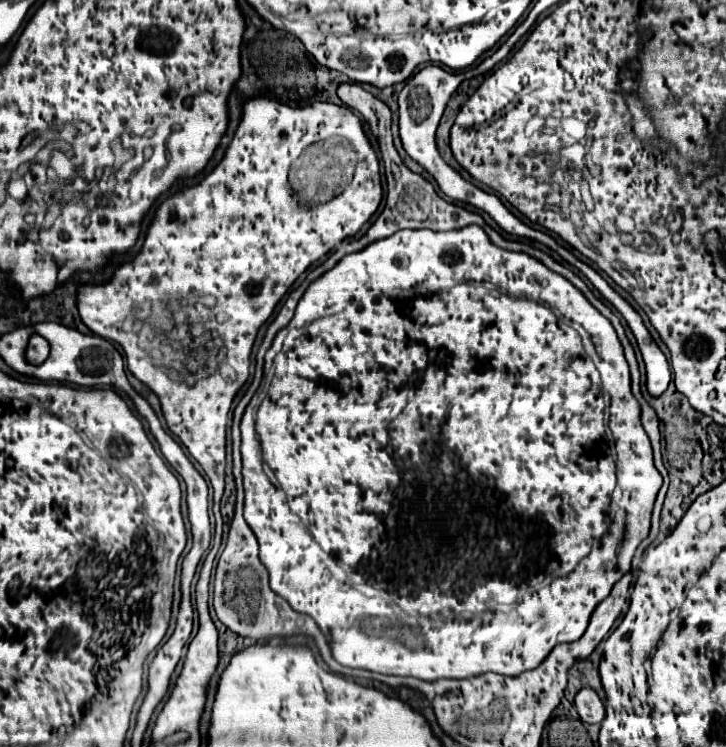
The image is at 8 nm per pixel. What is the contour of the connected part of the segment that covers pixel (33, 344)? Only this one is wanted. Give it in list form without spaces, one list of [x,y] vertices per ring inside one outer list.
[[[31,335],[29,339],[29,347],[27,347],[27,359],[29,363],[43,363],[43,359],[47,359],[49,355],[49,343],[45,337],[41,335]]]

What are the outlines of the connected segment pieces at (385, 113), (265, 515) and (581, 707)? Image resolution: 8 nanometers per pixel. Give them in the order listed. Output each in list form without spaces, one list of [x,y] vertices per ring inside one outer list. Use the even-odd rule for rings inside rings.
[[[341,83],[337,93],[347,107],[361,113],[371,133],[375,135],[377,143],[379,143],[379,137],[391,137],[391,131],[385,131],[383,135],[379,135],[379,121],[391,121],[391,110],[381,99],[377,99],[357,83]]]
[[[467,225],[467,227],[455,229],[455,231],[401,229],[401,231],[393,233],[391,237],[375,241],[375,243],[367,245],[365,249],[361,249],[357,253],[349,253],[333,269],[325,271],[321,277],[317,277],[307,287],[307,291],[303,293],[301,301],[297,305],[295,317],[305,319],[305,323],[301,325],[301,321],[291,319],[291,325],[283,327],[275,335],[273,345],[269,347],[271,367],[264,366],[264,375],[261,384],[255,396],[246,407],[240,423],[240,452],[245,492],[244,518],[249,523],[251,531],[255,533],[255,537],[257,537],[259,561],[269,571],[269,585],[271,585],[271,589],[277,595],[281,595],[297,613],[309,615],[317,623],[317,627],[325,635],[325,639],[327,639],[327,643],[331,647],[331,653],[333,653],[333,657],[335,657],[335,661],[339,665],[351,667],[351,669],[353,667],[355,669],[367,669],[367,671],[383,673],[383,675],[417,677],[421,681],[437,681],[437,679],[443,679],[443,677],[445,679],[471,679],[471,677],[477,677],[477,675],[483,675],[483,673],[499,673],[499,675],[507,675],[507,677],[517,677],[523,671],[539,667],[541,661],[551,653],[551,649],[555,645],[577,641],[585,633],[593,609],[611,593],[613,585],[631,569],[631,559],[635,555],[635,549],[649,535],[653,503],[655,503],[657,493],[659,493],[659,489],[663,485],[663,477],[655,469],[655,463],[653,463],[653,449],[651,449],[649,437],[647,437],[645,429],[641,427],[641,405],[639,405],[639,401],[631,393],[629,365],[627,365],[627,359],[623,355],[621,341],[619,341],[613,325],[609,323],[609,319],[605,319],[587,301],[587,297],[577,287],[573,287],[573,283],[569,279],[565,279],[563,275],[547,269],[539,259],[533,259],[529,253],[507,251],[507,249],[497,247],[479,225]],[[605,402],[609,403],[608,425],[611,427],[611,431],[613,431],[613,437],[615,437],[617,461],[611,455],[611,451],[607,451],[607,443],[603,441],[603,433],[605,433]],[[587,415],[603,415],[603,419],[587,419]],[[261,463],[267,463],[269,469],[273,469],[275,479],[277,479],[277,483],[279,483],[279,487],[283,491],[280,491],[277,487],[273,487],[273,483],[265,475]],[[615,487],[621,487],[621,511],[625,513],[623,521],[617,521],[617,513],[619,511],[613,513],[613,491],[615,491]],[[613,523],[617,523],[619,529],[611,531]]]
[[[583,687],[575,695],[575,707],[579,711],[579,717],[585,723],[597,723],[599,725],[605,719],[605,707],[603,707],[599,695],[589,687]]]

